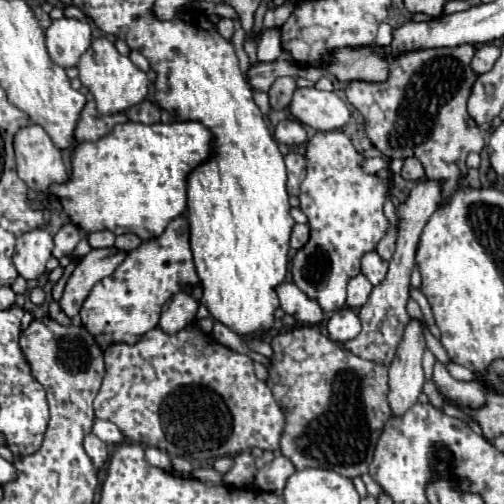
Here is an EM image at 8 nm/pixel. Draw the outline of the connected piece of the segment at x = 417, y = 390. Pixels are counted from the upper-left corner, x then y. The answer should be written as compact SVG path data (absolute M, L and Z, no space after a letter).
M410 319L388 371L390 375L388 401L394 415L404 415L418 401L418 395L422 393L424 351L426 351L426 341L424 341L422 321Z

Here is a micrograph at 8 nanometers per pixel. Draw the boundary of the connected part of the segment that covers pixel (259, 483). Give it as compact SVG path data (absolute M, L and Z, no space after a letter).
M280 455L276 457L272 463L264 465L258 473L256 473L256 479L254 479L254 485L262 491L274 491L274 493L282 493L288 477L294 473L294 465L288 457Z

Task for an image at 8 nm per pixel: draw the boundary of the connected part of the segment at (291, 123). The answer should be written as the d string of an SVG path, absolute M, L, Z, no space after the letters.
M284 119L276 125L274 137L278 143L286 143L288 147L296 147L296 145L306 141L306 129L296 119Z

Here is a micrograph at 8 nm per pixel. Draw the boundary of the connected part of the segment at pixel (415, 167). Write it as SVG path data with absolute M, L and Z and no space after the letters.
M406 159L400 175L408 181L422 181L424 179L424 167L418 159Z

